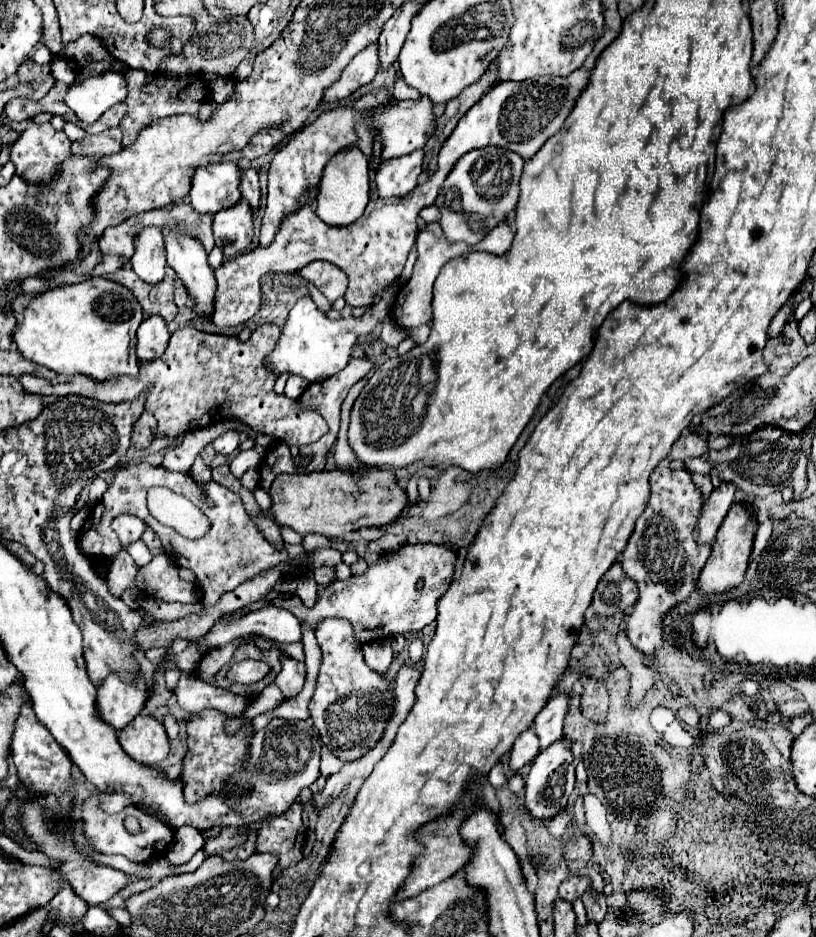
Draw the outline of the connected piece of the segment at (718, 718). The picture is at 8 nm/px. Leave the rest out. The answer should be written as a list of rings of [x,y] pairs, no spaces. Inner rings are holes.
[[[713,710],[709,716],[710,726],[715,730],[723,728],[732,722],[732,718],[729,714],[722,710]]]

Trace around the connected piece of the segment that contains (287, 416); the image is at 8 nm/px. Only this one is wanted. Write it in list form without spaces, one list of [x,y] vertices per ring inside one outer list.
[[[263,324],[257,328],[247,342],[239,342],[231,336],[221,334],[207,334],[199,332],[191,326],[177,330],[165,354],[155,362],[141,362],[141,372],[137,380],[105,380],[97,384],[87,376],[57,376],[53,380],[45,380],[33,374],[23,374],[19,378],[23,392],[39,394],[39,396],[85,396],[99,402],[121,402],[131,400],[147,390],[149,384],[153,388],[147,394],[145,410],[153,412],[157,418],[157,434],[167,438],[177,438],[179,434],[191,428],[205,428],[215,424],[217,420],[223,422],[227,418],[239,418],[255,432],[271,434],[275,438],[287,440],[291,452],[295,452],[303,444],[317,442],[323,434],[327,434],[327,422],[313,410],[301,408],[299,400],[289,400],[283,394],[275,394],[275,376],[267,374],[261,368],[261,360],[277,342],[279,328],[275,324]]]

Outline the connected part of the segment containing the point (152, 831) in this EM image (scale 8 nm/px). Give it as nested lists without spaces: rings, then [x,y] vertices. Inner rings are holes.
[[[91,796],[83,802],[83,812],[81,812],[81,822],[83,822],[83,834],[85,838],[89,840],[89,844],[101,852],[101,854],[121,854],[133,862],[147,862],[151,858],[157,858],[157,856],[163,856],[169,848],[169,844],[173,842],[173,830],[163,824],[157,816],[153,814],[147,814],[135,806],[129,806],[129,808],[123,808],[119,814],[105,814],[97,808],[97,798]],[[127,816],[135,816],[139,820],[139,832],[137,834],[131,834],[127,832],[127,828],[123,826],[125,818]]]

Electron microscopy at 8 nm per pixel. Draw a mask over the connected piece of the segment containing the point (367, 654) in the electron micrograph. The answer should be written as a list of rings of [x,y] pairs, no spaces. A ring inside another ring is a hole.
[[[379,640],[379,642],[369,642],[363,646],[363,658],[365,658],[365,664],[377,672],[377,674],[385,674],[391,660],[393,660],[393,652],[391,652],[391,646],[389,646],[389,640]]]

